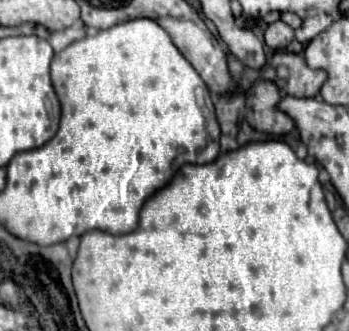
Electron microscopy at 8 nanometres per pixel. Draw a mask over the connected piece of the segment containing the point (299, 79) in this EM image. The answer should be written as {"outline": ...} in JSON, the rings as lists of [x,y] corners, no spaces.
{"outline":[[[275,52],[271,58],[271,66],[277,70],[275,84],[281,92],[297,98],[317,96],[321,84],[327,80],[325,70],[313,70],[305,64],[303,54],[291,52]]]}

